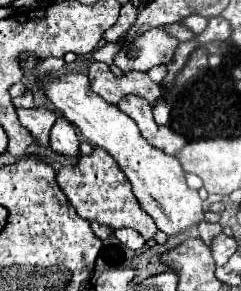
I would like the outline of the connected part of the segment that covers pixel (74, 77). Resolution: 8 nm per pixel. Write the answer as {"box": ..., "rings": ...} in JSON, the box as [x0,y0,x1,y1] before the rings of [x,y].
{"box":[40,72,204,234],"rings":[[[72,72],[60,78],[44,76],[40,78],[40,82],[44,84],[46,96],[56,106],[56,110],[68,122],[72,122],[90,144],[100,146],[114,156],[120,170],[132,182],[132,190],[138,196],[142,208],[154,218],[158,230],[166,234],[176,234],[204,220],[202,198],[198,196],[198,190],[192,190],[186,186],[184,170],[180,162],[174,156],[168,156],[156,146],[148,144],[142,138],[136,122],[128,114],[120,112],[114,104],[108,104],[100,96],[96,96],[84,72]]]}

